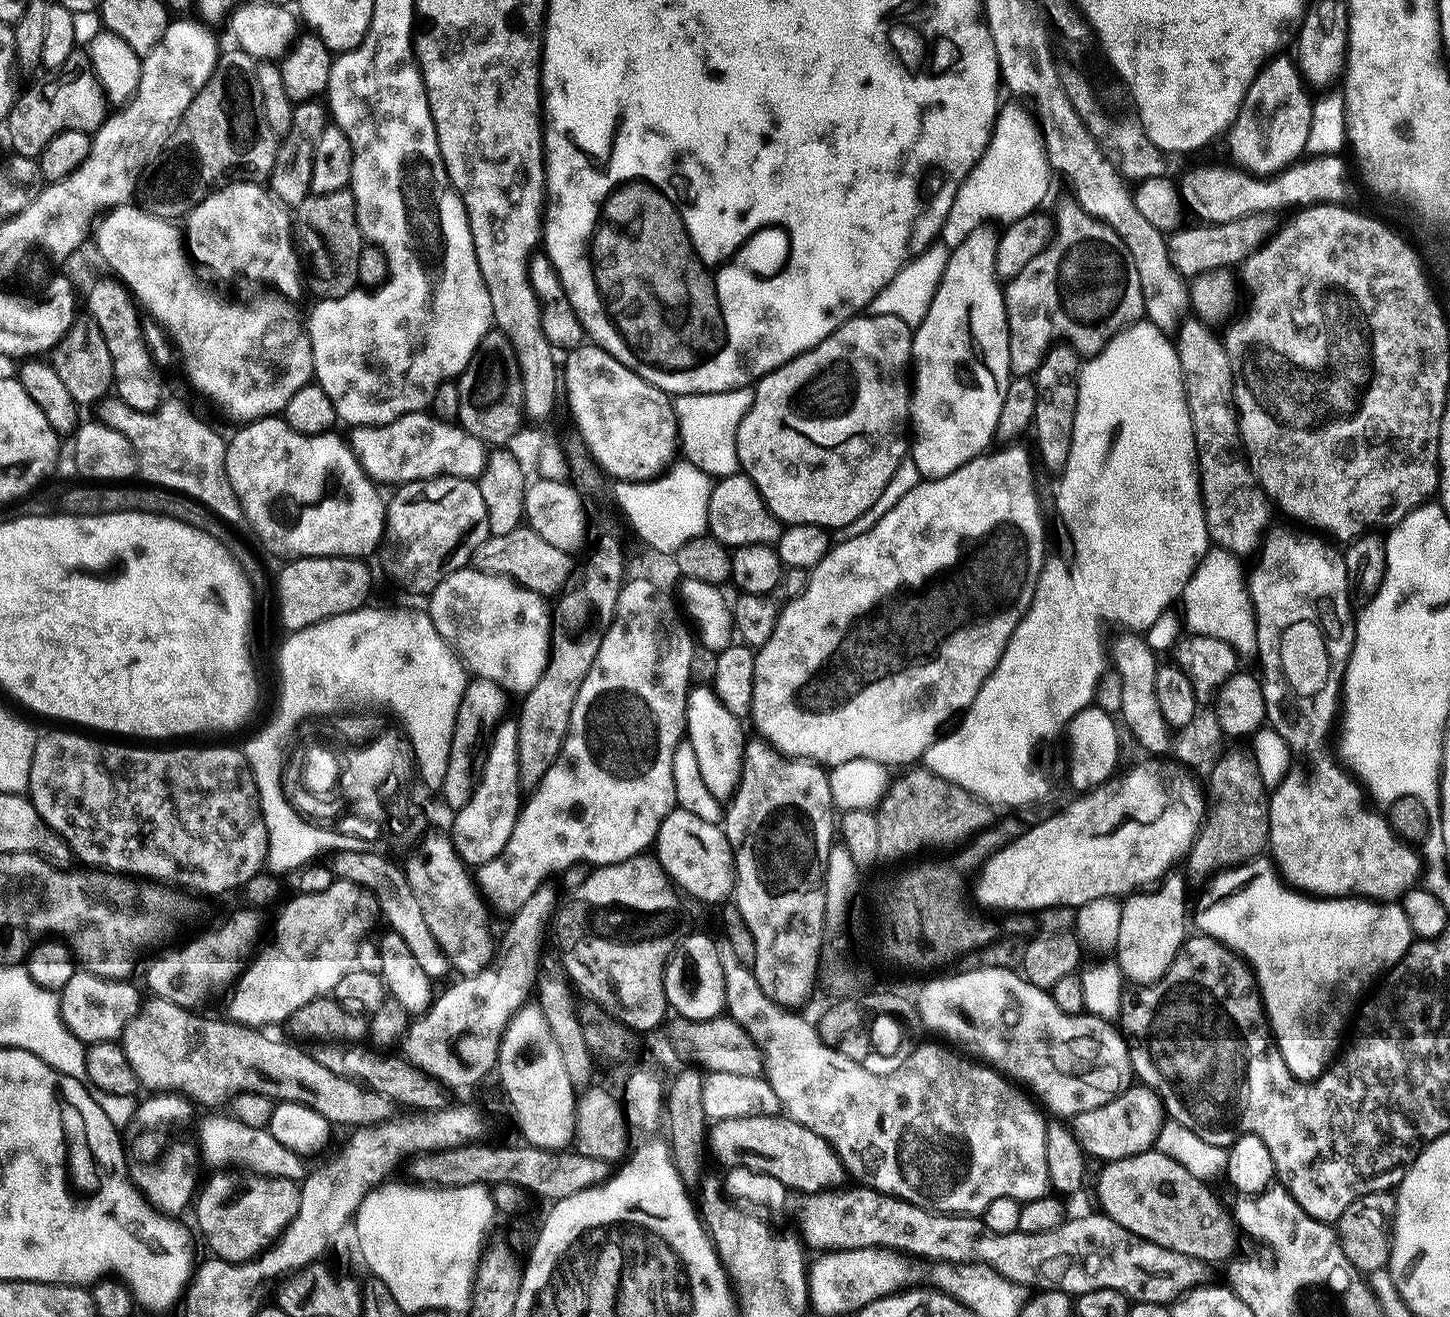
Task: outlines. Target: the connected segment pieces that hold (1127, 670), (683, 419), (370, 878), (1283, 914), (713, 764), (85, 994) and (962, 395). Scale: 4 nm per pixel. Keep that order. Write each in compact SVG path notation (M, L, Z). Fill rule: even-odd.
M1120 634L1116 645L1111 645L1110 660L1114 663L1114 671L1122 678L1122 706L1118 713L1119 719L1124 719L1123 727L1148 751L1152 758L1164 758L1172 748L1173 729L1169 728L1166 718L1162 718L1162 710L1158 707L1158 697L1154 694L1154 674L1158 667L1157 653L1152 651L1151 644L1140 634Z
M746 387L729 392L675 397L678 448L683 459L700 467L711 478L737 475L740 463L736 457L736 431L746 410L752 405L752 394L753 389Z
M369 853L368 860L341 860L338 855L334 860L334 872L337 877L347 878L360 884L365 890L372 893L378 901L379 911L389 920L391 931L403 938L406 946L410 946L410 954L418 958L418 966L431 978L438 978L444 971L448 972L450 965L439 948L438 942L430 932L422 916L421 907L412 896L411 888L407 884L406 874L399 863L387 860L381 854Z
M1264 854L1224 868L1215 873L1205 884L1208 885L1205 886L1204 893L1196 900L1196 909L1193 907L1190 912L1191 927L1193 924L1196 927L1193 929L1199 935L1208 936L1210 939L1224 944L1229 951L1236 953L1241 960L1247 963L1256 978L1256 987L1260 989L1260 1001L1264 1003L1264 1014L1268 1018L1271 1039L1282 1054L1288 1072L1294 1079L1301 1082L1317 1080L1322 1073L1328 1071L1330 1061L1337 1051L1336 1039L1343 1034L1344 1027L1347 1024L1349 1027L1350 1017L1357 1011L1358 1001L1383 977L1392 965L1408 953L1408 947L1414 943L1410 922L1406 920L1403 907L1396 902L1377 902L1363 898L1317 898L1311 894L1305 894L1285 883L1275 863Z
M689 687L688 690L684 715L686 738L690 746L694 746L694 755L698 758L698 771L706 781L710 794L714 794L714 798L718 798L721 802L727 802L732 799L737 782L740 780L746 733L740 729L741 717L730 714L730 710L722 706L722 702L711 687L696 687Z
M77 970L70 982L59 993L60 1016L69 1032L73 1032L85 1045L110 1044L124 1036L127 1026L142 1007L140 992L127 979L106 980L87 970Z
M988 226L973 230L964 241L949 251L945 272L933 301L921 324L914 328L914 379L910 384L910 428L914 439L910 444L910 458L924 478L950 474L989 447L987 444L993 442L996 435L1007 387L1013 379L1004 288L996 274L998 236L991 230L993 229Z

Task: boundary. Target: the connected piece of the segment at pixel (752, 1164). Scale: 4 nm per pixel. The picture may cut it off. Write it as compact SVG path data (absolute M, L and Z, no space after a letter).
M747 1116L715 1121L710 1128L710 1152L729 1169L748 1167L776 1178L788 1190L813 1194L836 1190L846 1180L838 1154L814 1130L779 1116Z

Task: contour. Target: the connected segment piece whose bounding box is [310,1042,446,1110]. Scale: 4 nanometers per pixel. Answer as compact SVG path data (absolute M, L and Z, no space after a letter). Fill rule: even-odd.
M320 1042L316 1046L316 1049L311 1049L311 1056L322 1066L326 1066L326 1070L344 1076L348 1080L357 1081L366 1088L372 1088L378 1094L390 1098L397 1106L404 1107L405 1104L408 1108L414 1108L410 1110L422 1110L418 1108L439 1110L445 1107L445 1089L399 1055L396 1055L397 1057L383 1056L380 1053L383 1051L373 1050L371 1047L368 1049L360 1048L364 1046L345 1046L340 1042ZM371 1050L376 1052L371 1052Z

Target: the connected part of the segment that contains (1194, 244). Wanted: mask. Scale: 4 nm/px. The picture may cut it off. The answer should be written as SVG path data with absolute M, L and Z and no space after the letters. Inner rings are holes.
M1263 212L1226 224L1201 223L1196 226L1200 228L1177 227L1167 237L1170 262L1174 270L1185 278L1207 277L1219 268L1228 268L1231 264L1243 265L1244 259L1276 231L1276 220L1275 215Z

